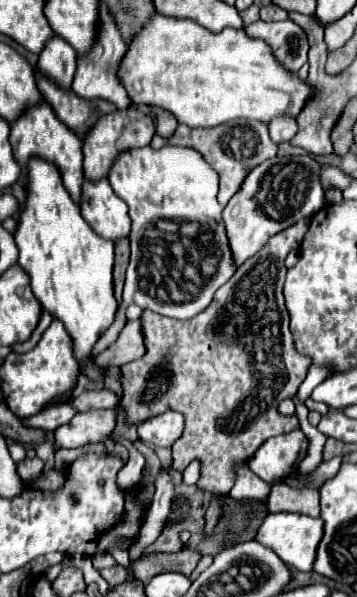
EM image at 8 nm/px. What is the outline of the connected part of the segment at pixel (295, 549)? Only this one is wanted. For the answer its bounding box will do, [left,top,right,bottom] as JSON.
[256,513,324,573]

